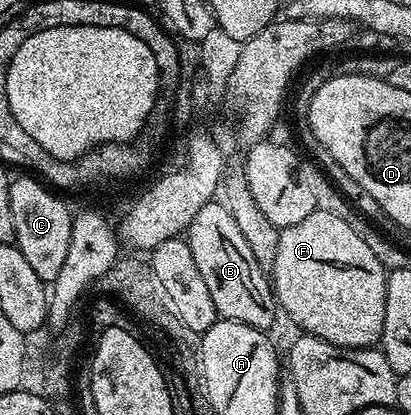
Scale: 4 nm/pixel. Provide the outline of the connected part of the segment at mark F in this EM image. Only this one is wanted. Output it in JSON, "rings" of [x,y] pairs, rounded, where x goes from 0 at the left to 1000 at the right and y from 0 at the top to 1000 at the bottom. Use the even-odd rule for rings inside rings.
{"rings":[[[769,506],[752,516],[752,525],[732,525],[732,535],[723,535],[713,545],[703,545],[681,557],[679,581],[674,583],[674,622],[669,624],[664,648],[669,720],[676,740],[686,749],[691,742],[698,749],[701,766],[727,788],[727,795],[745,802],[745,807],[781,814],[791,824],[820,831],[822,839],[898,839],[920,831],[932,807],[942,658],[944,648],[934,646],[927,631],[917,631],[917,612],[908,612],[908,602],[898,602],[893,586],[864,561],[859,545],[849,545],[849,535],[839,535],[839,525],[830,525],[822,516],[800,516],[798,511]]]}

